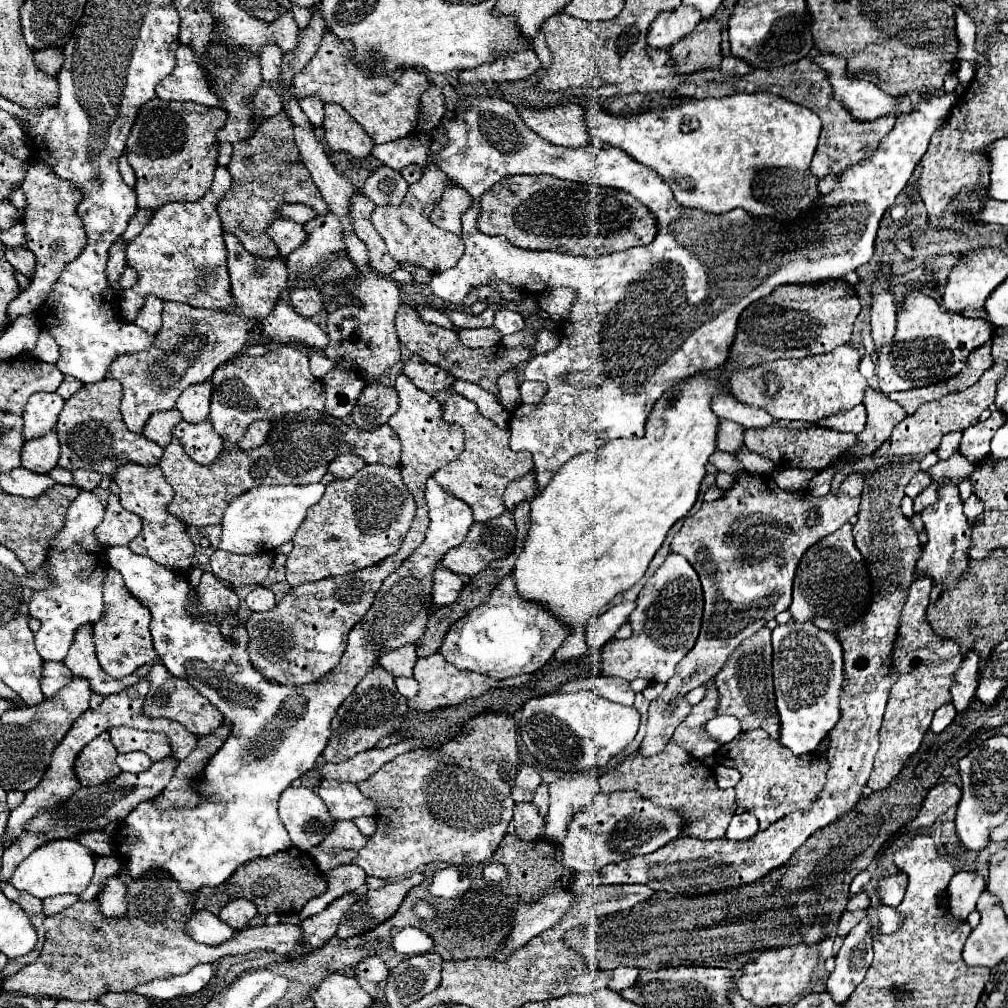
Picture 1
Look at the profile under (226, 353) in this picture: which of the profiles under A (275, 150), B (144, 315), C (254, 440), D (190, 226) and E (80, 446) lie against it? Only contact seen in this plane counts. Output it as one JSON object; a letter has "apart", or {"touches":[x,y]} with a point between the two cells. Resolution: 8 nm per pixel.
{"A":{"touches":[246,250]},"B":{"touches":[161,318]},"C":"apart","D":{"touches":[230,288]},"E":{"touches":[119,406]}}

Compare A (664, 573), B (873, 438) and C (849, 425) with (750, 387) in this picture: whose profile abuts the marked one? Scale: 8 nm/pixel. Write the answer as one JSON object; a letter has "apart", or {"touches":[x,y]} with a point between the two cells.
{"A":"apart","B":{"touches":[863,393]},"C":{"touches":[838,411]}}

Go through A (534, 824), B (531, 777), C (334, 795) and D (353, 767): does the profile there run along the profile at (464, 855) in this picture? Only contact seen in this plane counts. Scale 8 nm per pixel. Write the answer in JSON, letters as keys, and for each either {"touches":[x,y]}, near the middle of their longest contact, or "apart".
{"A":{"touches":[513,811]},"B":{"touches":[513,784]},"C":{"touches":[367,797]},"D":{"touches":[389,761]}}

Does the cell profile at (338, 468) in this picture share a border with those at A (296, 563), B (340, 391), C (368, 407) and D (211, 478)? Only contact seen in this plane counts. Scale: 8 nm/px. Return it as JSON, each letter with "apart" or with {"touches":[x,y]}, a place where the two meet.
{"A":{"touches":[351,475]},"B":"apart","C":"apart","D":{"touches":[345,453]}}

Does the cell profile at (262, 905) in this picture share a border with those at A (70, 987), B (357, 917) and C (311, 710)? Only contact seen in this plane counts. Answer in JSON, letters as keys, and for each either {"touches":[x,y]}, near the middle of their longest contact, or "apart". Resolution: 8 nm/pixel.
{"A":{"touches":[193,900]},"B":"apart","C":{"touches":[240,866]}}

